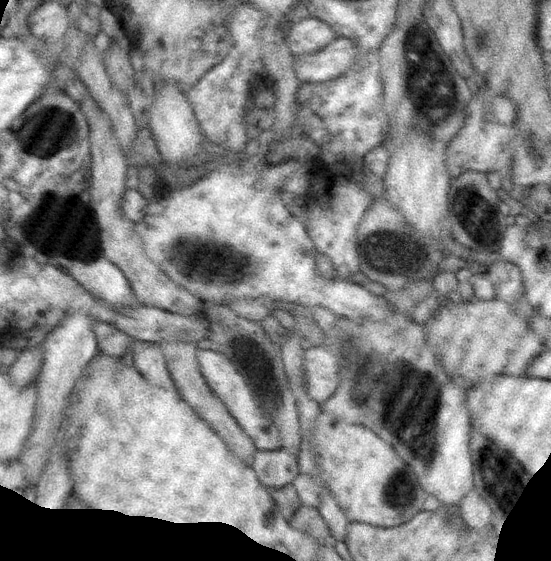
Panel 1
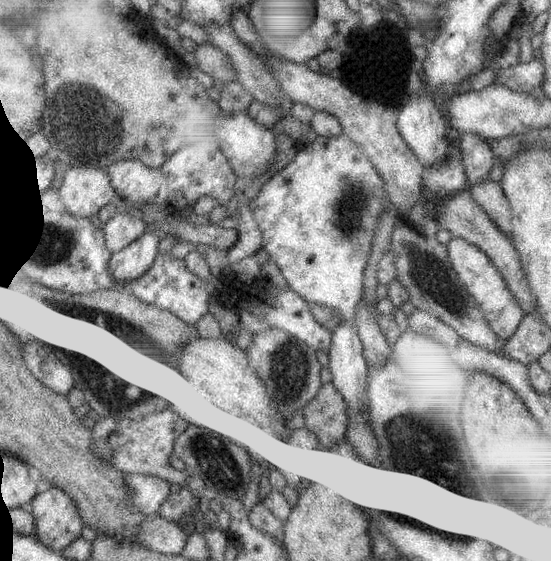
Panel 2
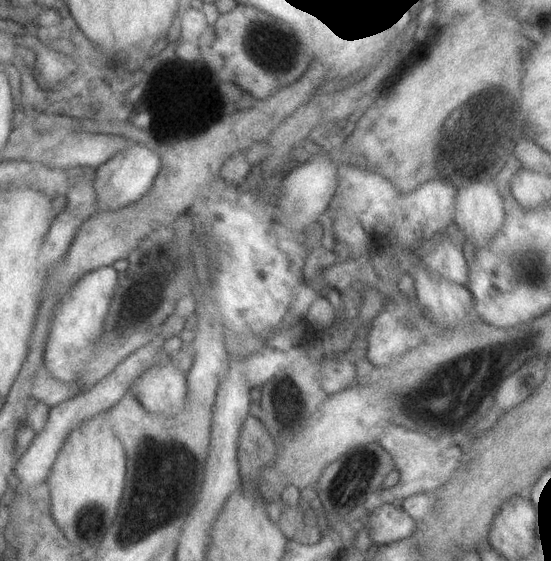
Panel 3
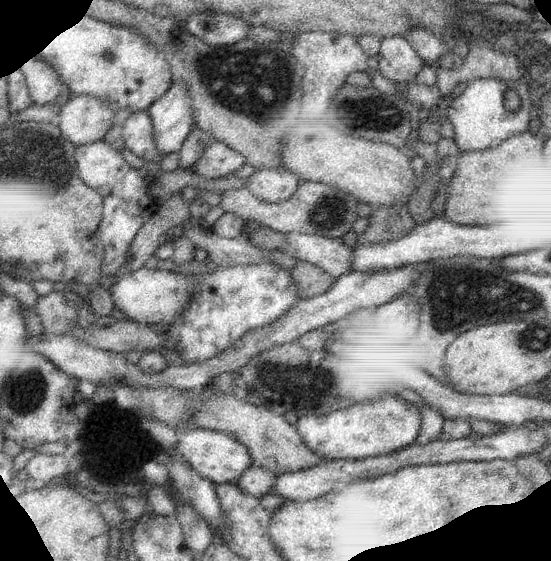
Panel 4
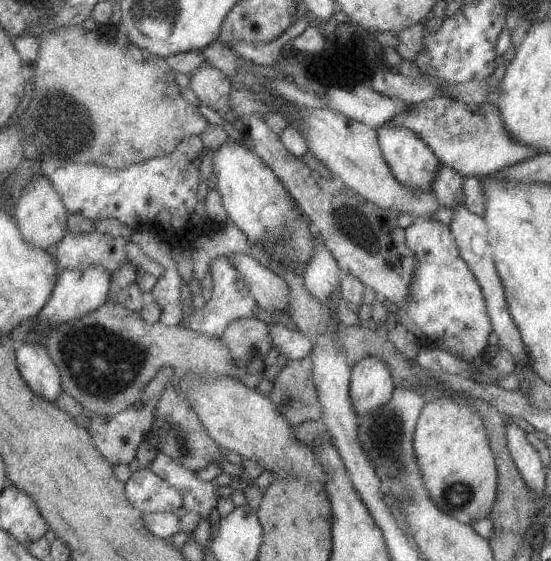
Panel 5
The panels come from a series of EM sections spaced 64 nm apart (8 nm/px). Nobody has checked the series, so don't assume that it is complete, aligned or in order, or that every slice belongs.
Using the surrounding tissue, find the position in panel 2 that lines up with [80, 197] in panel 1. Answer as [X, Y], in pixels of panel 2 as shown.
[340, 70]

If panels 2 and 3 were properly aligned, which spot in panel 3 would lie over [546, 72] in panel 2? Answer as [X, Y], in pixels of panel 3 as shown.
[6, 119]

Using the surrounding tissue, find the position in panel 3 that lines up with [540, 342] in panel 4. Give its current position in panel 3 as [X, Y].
[85, 530]

